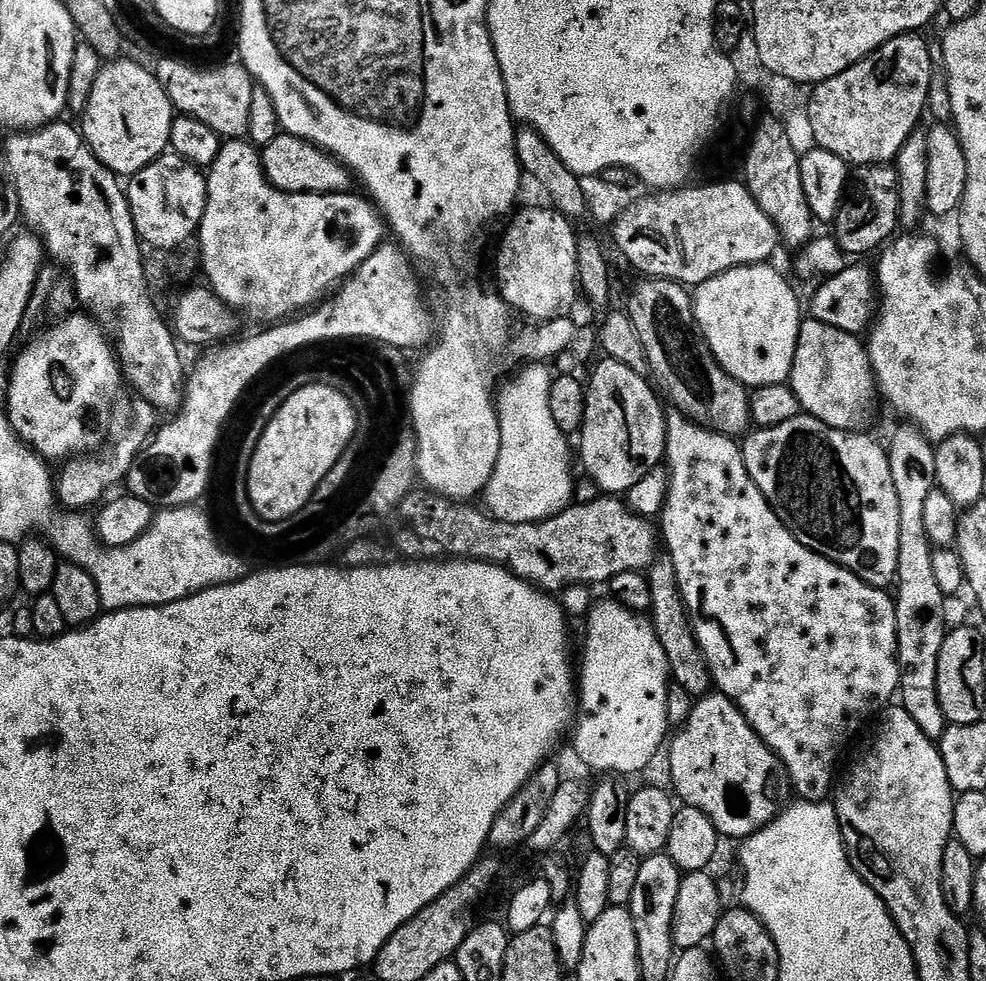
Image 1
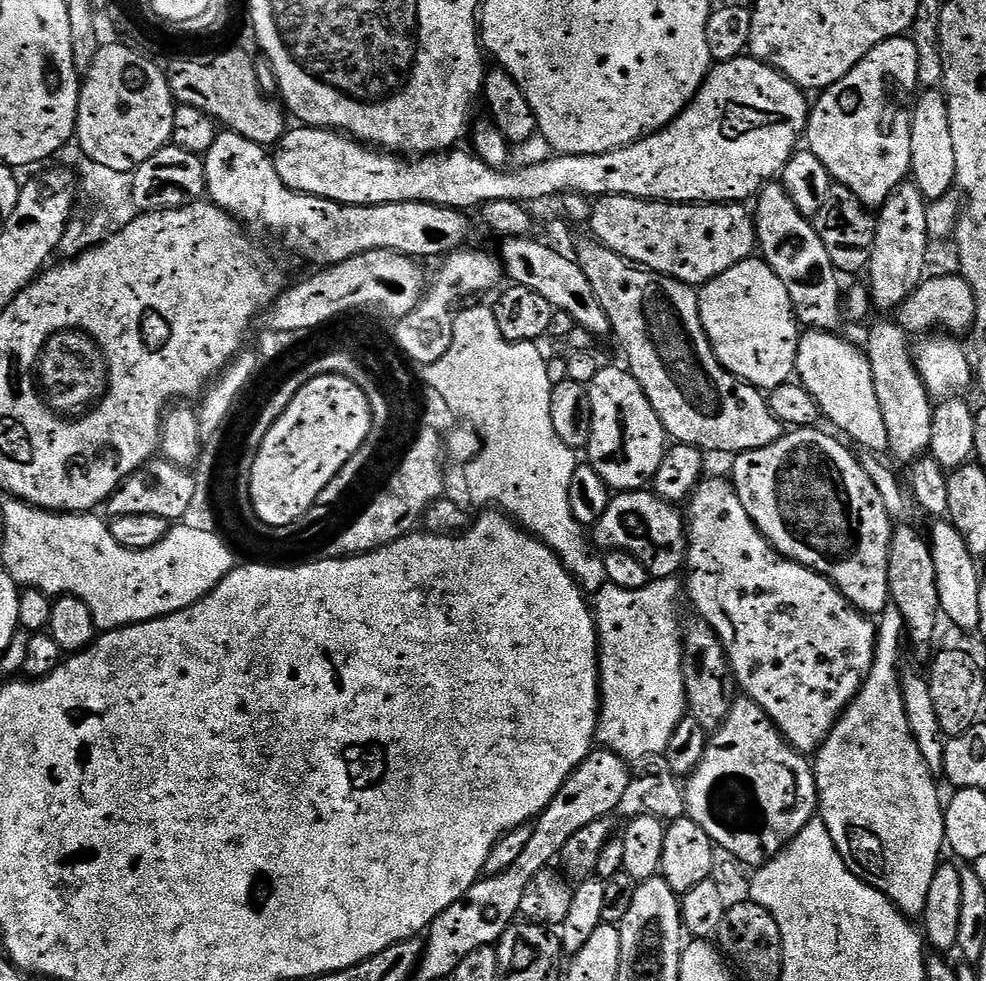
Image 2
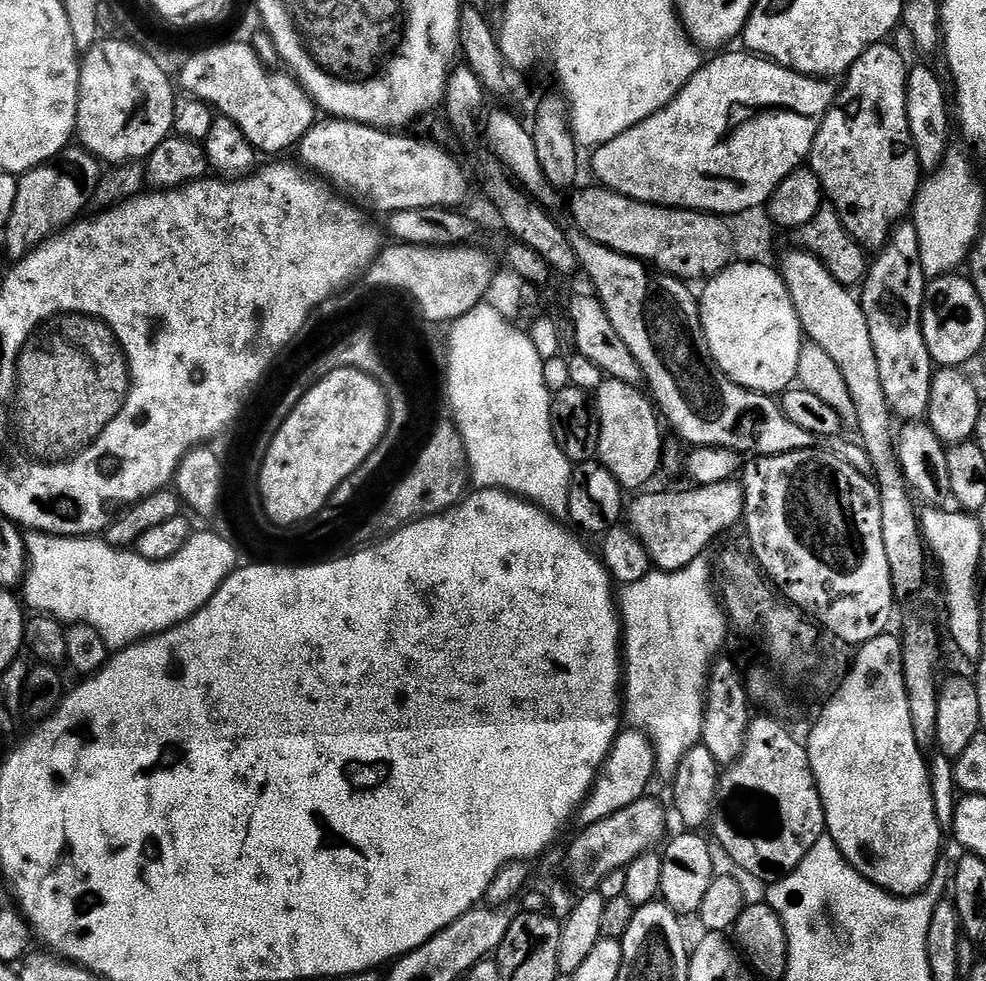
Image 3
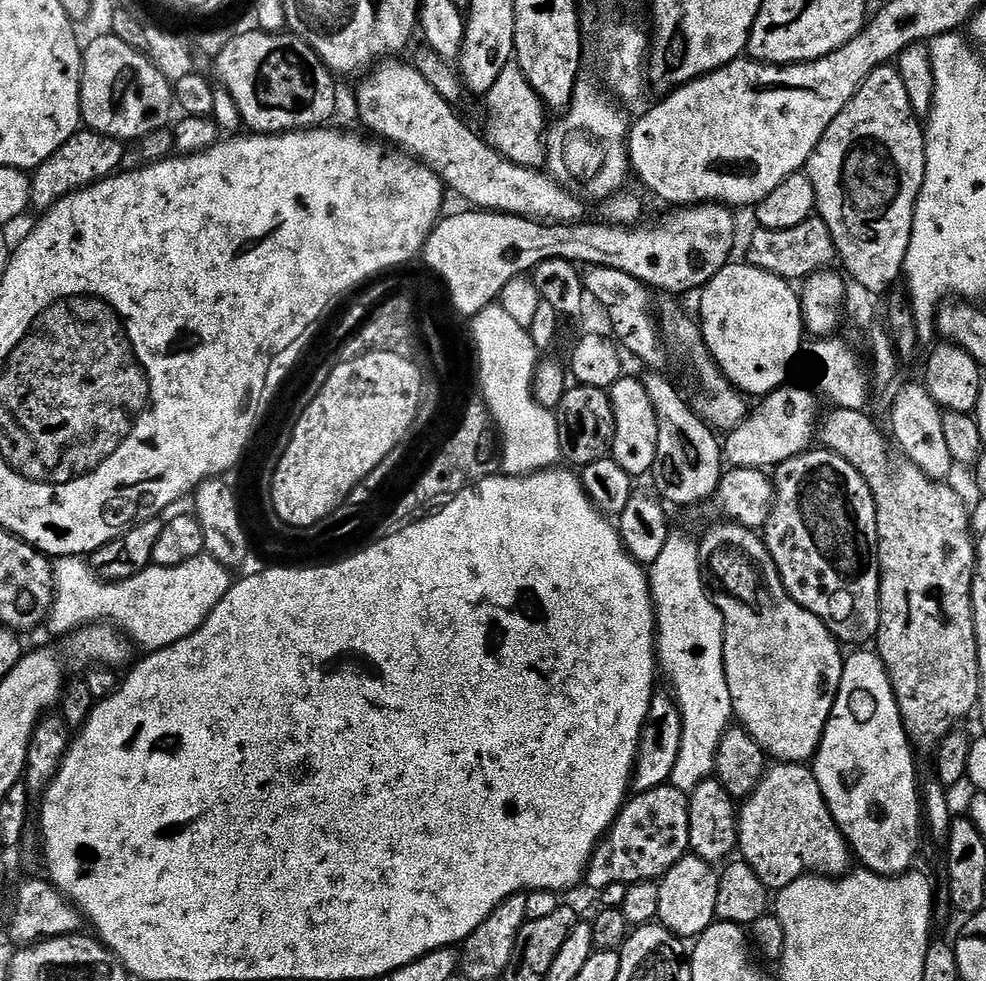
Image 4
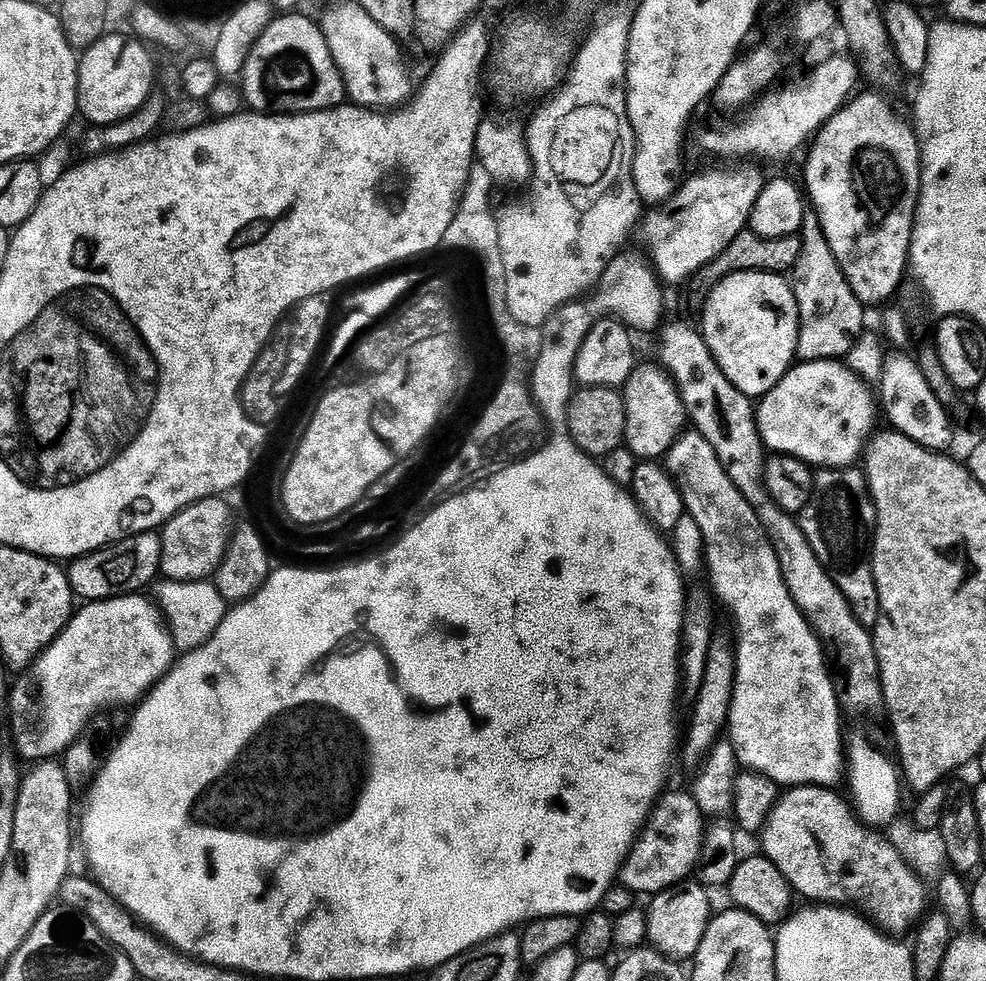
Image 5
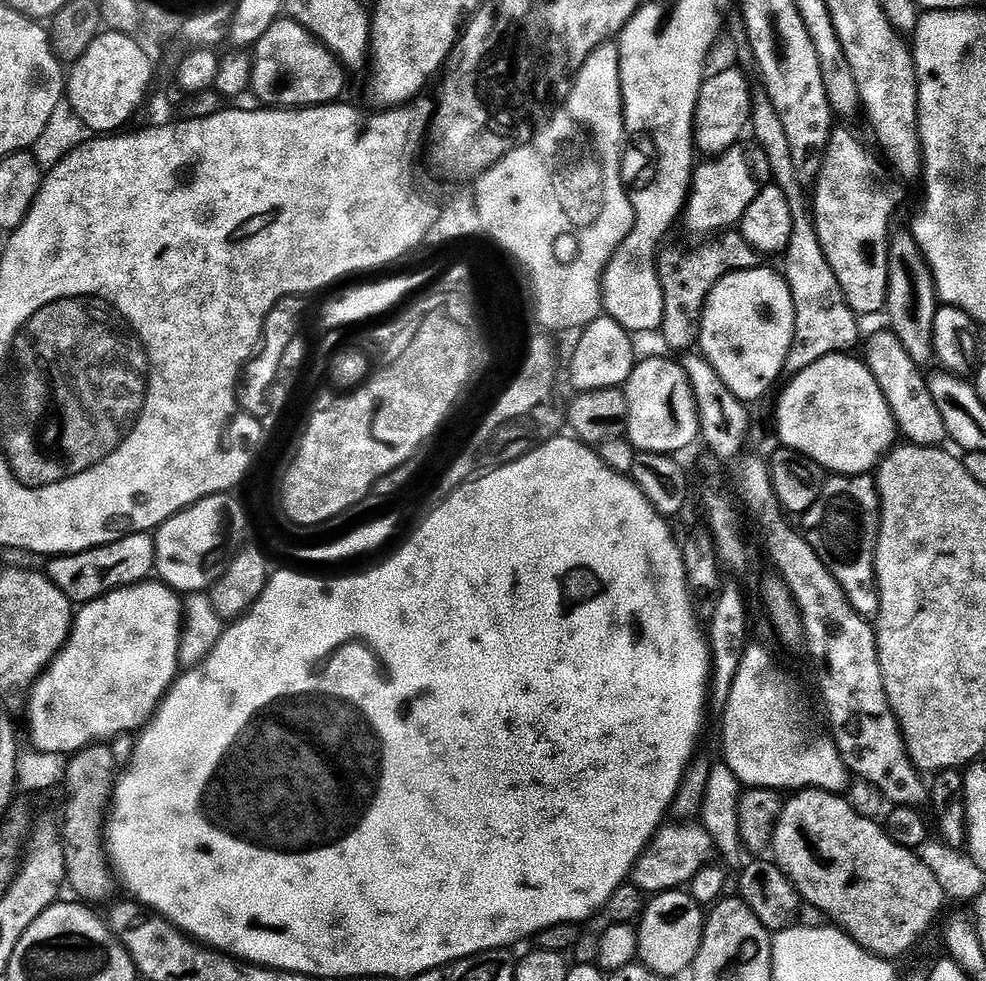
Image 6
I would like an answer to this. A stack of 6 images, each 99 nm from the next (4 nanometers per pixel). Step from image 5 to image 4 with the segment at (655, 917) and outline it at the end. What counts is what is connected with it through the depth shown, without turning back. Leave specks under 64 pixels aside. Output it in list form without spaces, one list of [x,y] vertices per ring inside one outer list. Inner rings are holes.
[[[686,854],[659,881],[658,894],[659,923],[669,933],[676,936],[701,936],[717,919],[716,903],[718,902],[718,886],[720,876],[713,865],[693,854]]]

